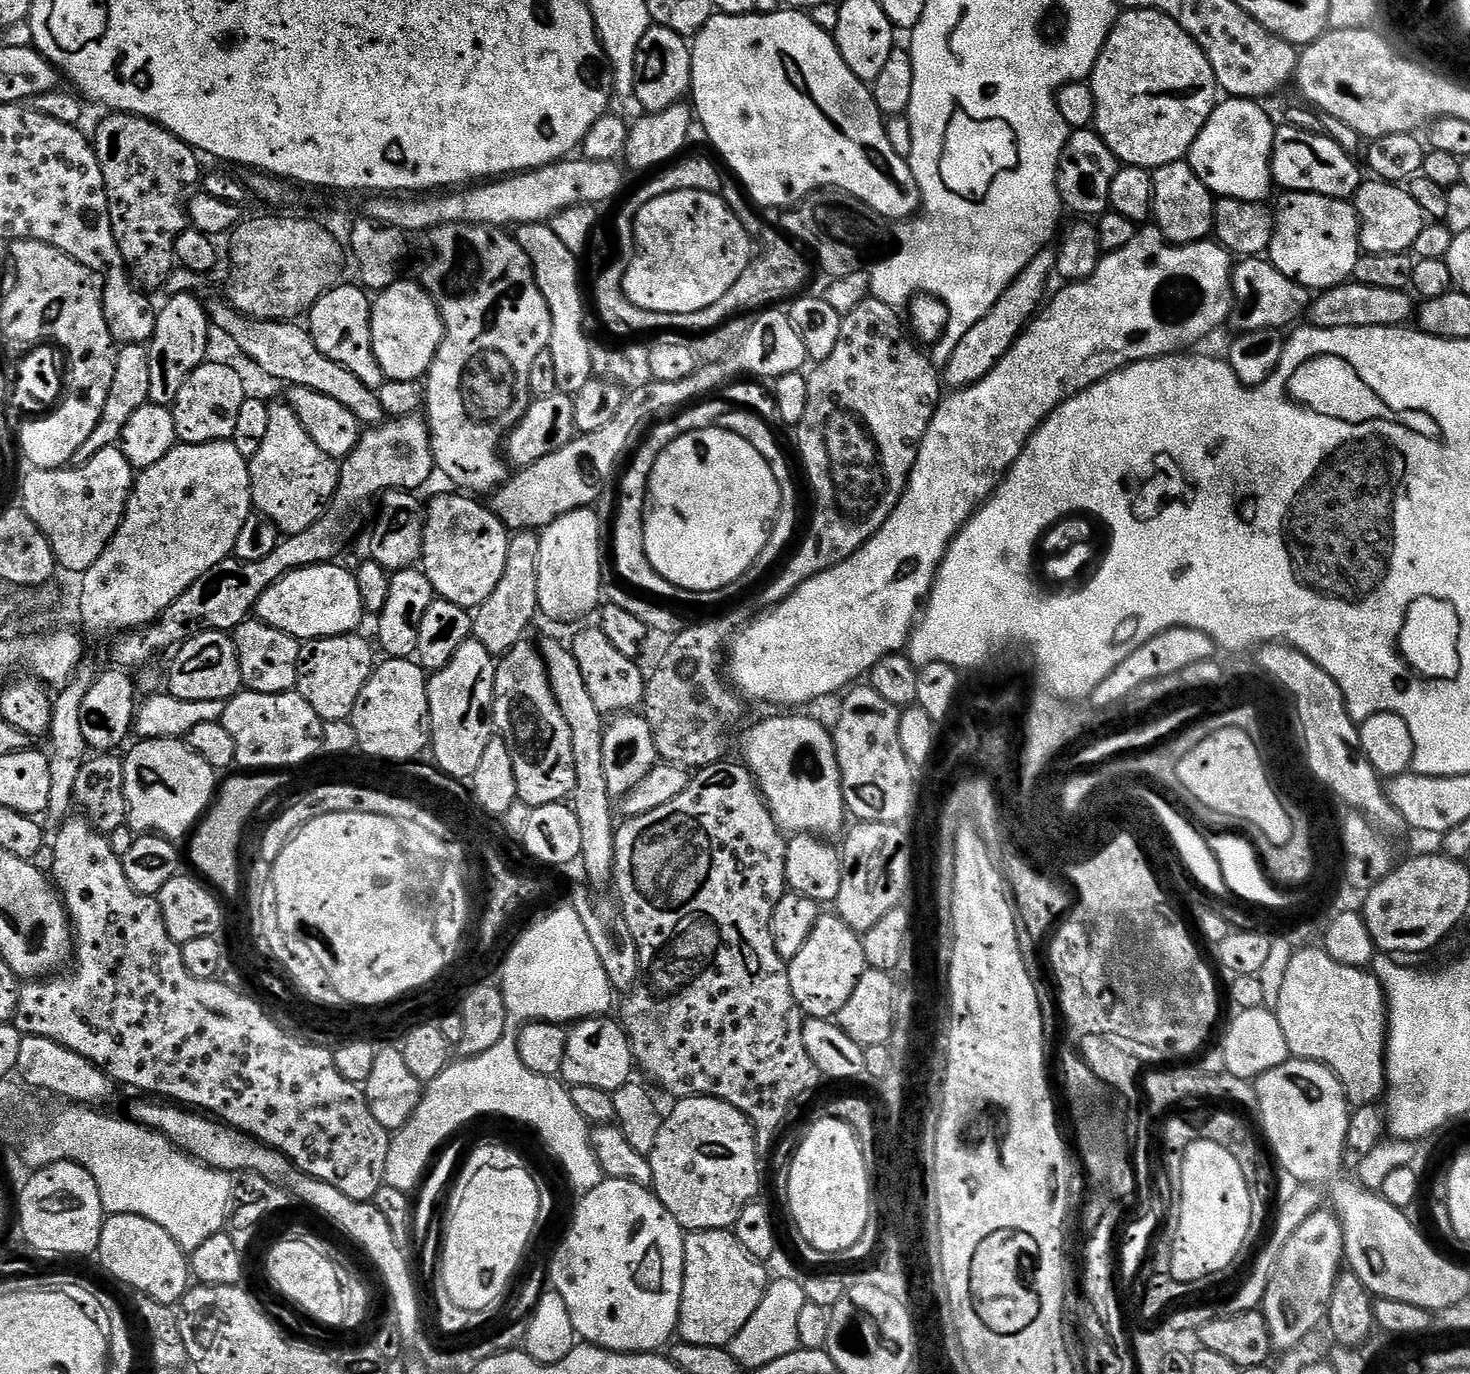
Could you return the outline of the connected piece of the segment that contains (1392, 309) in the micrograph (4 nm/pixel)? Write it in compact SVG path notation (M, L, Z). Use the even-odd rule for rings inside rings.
M1345 282L1325 288L1313 299L1306 320L1311 327L1322 330L1346 330L1362 326L1398 328L1407 325L1414 316L1413 297L1405 290L1382 290L1379 286L1362 286ZM1409 296L1409 297L1408 297Z

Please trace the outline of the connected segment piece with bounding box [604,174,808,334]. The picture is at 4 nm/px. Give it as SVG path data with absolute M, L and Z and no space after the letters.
M731 174L724 176L720 192L726 197L730 210L740 219L742 226L751 236L753 245L756 247L752 261L746 266L742 278L738 278L738 282L734 282L734 286L730 286L730 290L726 290L726 294L722 298L718 298L718 302L714 302L714 306L710 306L706 310L694 314L658 314L640 308L640 316L624 314L624 316L606 317L604 324L610 331L703 334L723 324L724 321L731 320L737 314L747 313L749 311L747 308L767 309L769 306L775 305L772 304L775 300L785 299L784 301L787 301L803 289L800 287L808 280L808 264L800 257L801 249L791 239L781 235L779 231L776 233L759 216L761 213L750 203L747 195L742 191L740 181L735 176Z

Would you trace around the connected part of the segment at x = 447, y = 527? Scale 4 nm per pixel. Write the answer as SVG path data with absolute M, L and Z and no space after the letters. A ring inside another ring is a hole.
M452 492L427 501L422 570L426 578L430 578L432 591L439 599L454 602L459 608L475 610L494 594L494 586L498 586L498 578L502 578L502 570L506 570L510 532L492 513L491 507L484 505L483 508L476 501L479 499L471 495Z

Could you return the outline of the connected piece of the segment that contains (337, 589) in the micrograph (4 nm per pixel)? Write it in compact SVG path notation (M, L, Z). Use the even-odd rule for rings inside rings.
M336 562L315 564L286 574L277 584L270 586L262 598L258 598L255 615L262 623L274 626L274 630L282 630L301 642L318 640L322 636L355 633L366 613L358 594L355 575L340 566Z

